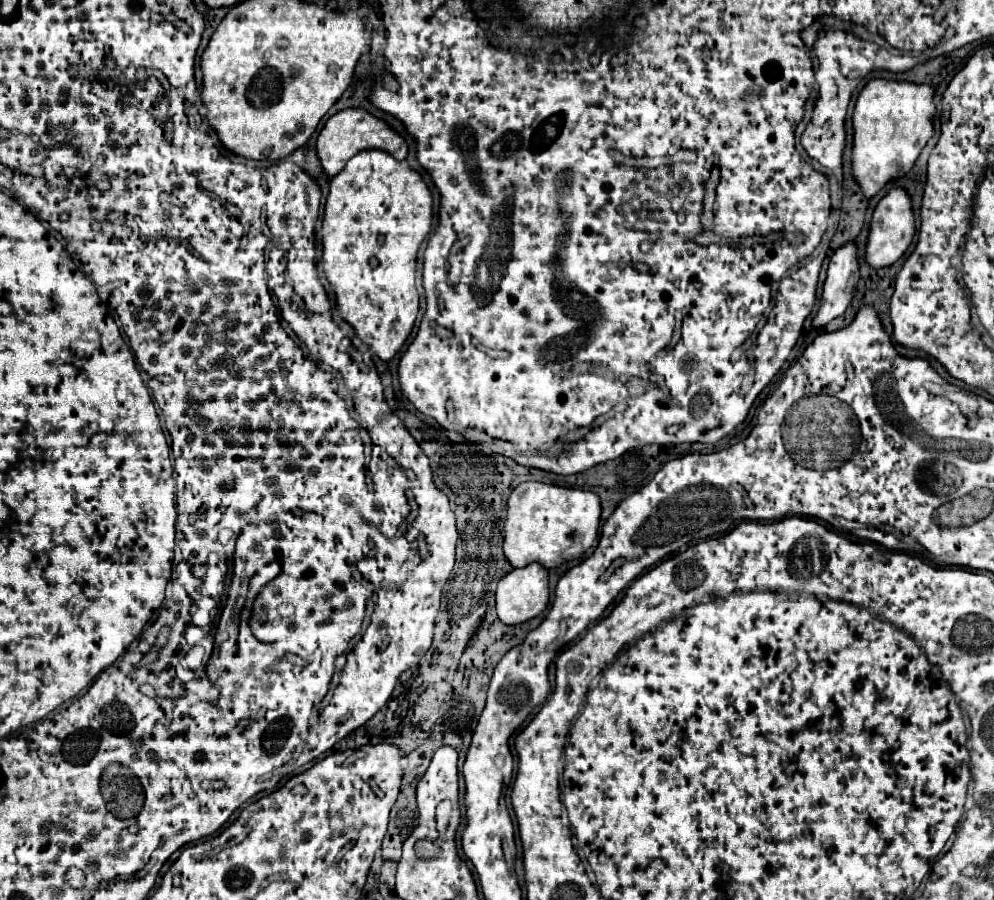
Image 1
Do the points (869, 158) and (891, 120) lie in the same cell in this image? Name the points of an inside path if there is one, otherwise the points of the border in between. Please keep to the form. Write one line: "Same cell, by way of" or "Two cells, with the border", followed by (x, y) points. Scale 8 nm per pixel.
Same cell, by way of (882, 142)

